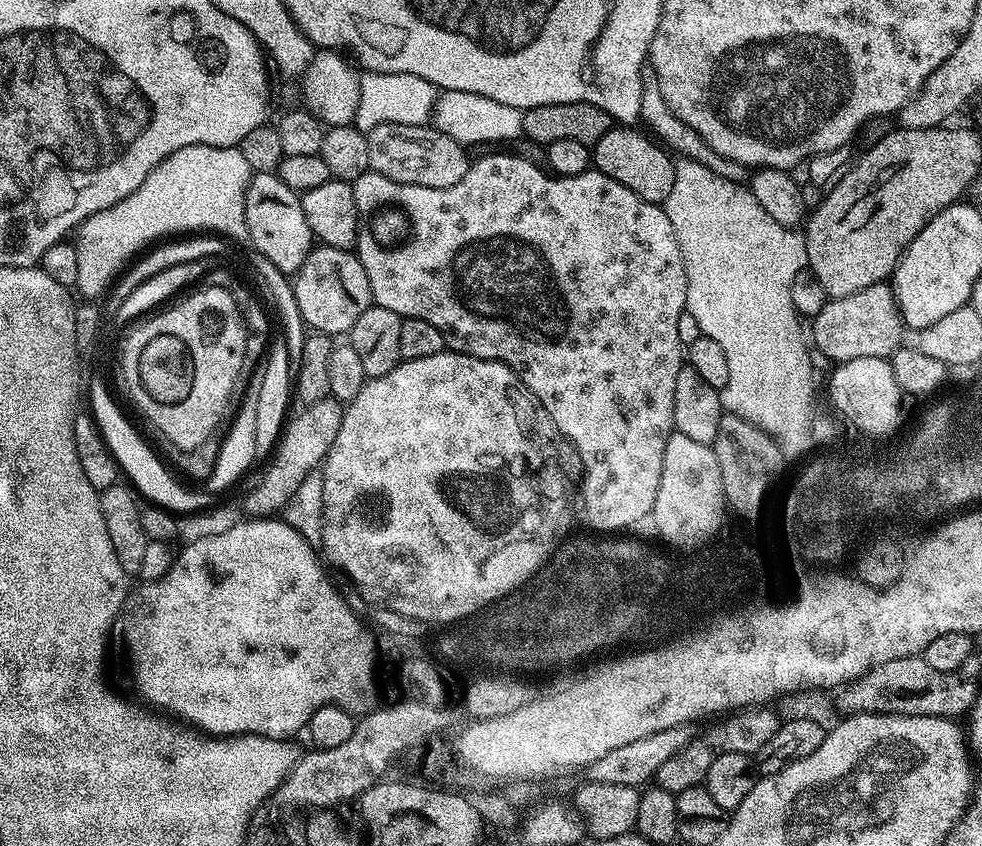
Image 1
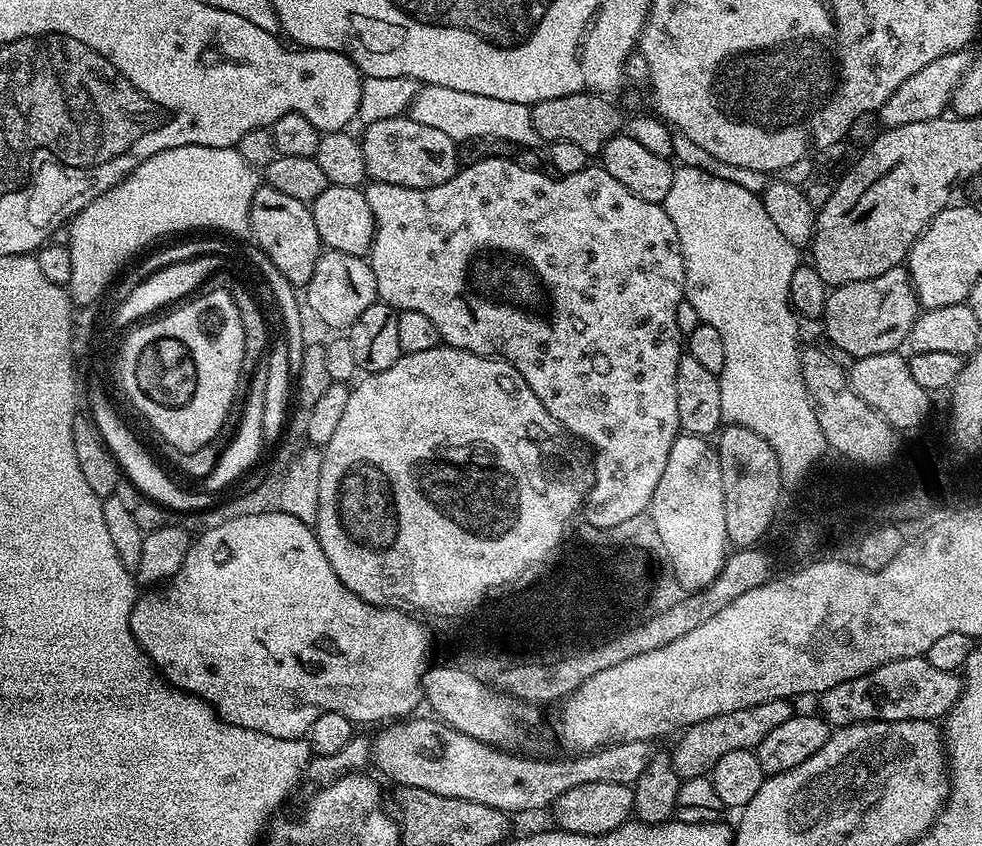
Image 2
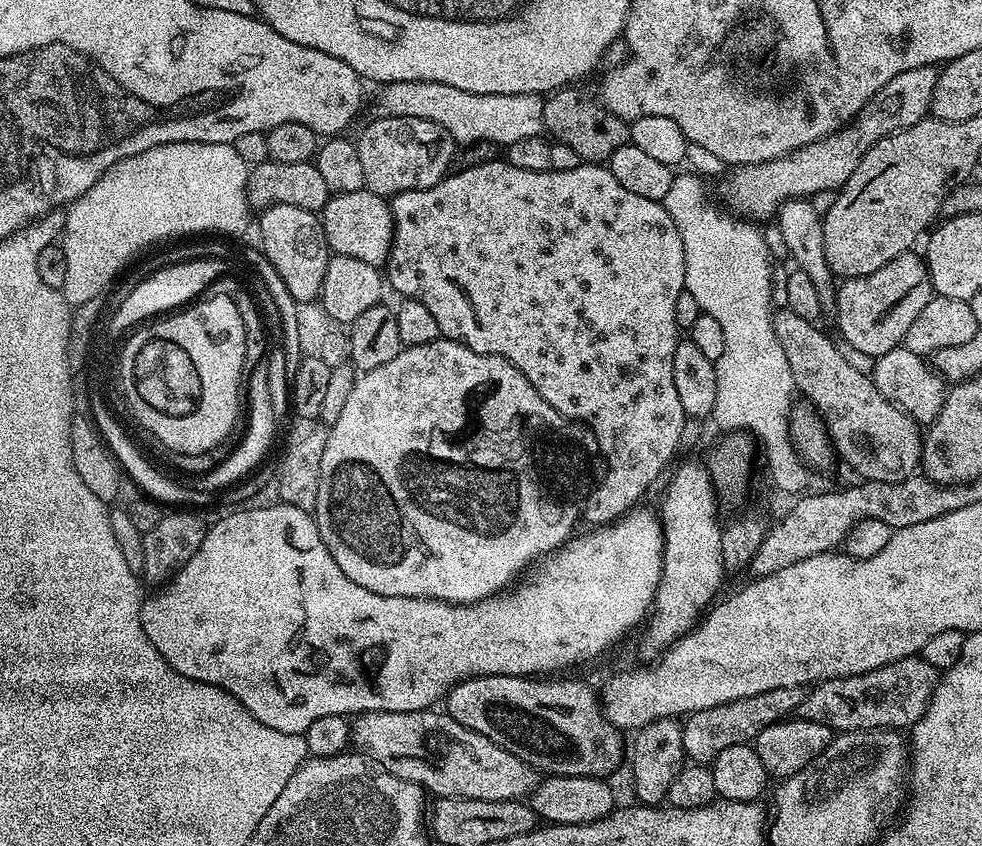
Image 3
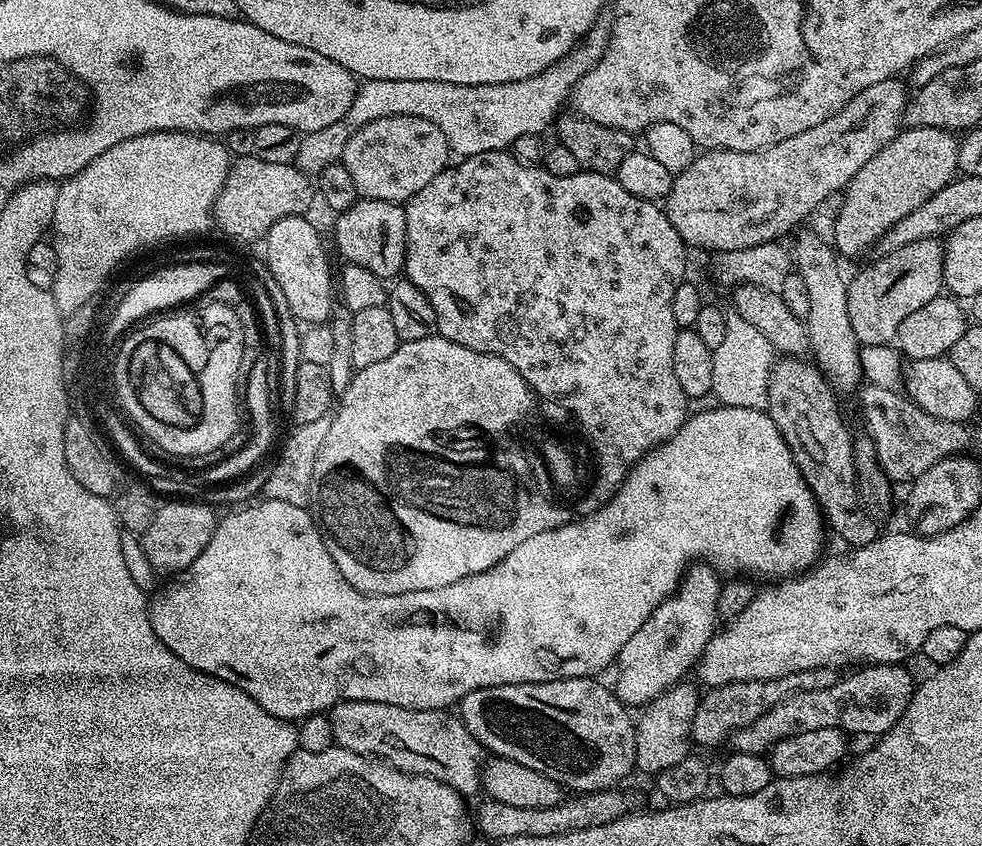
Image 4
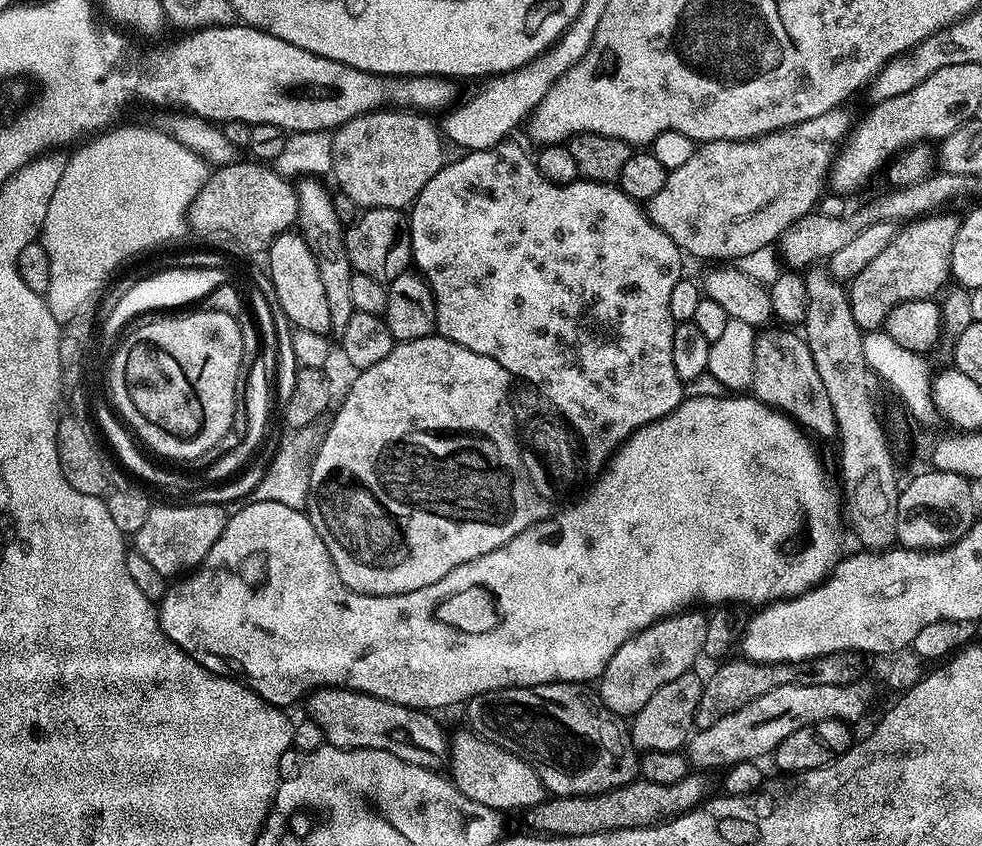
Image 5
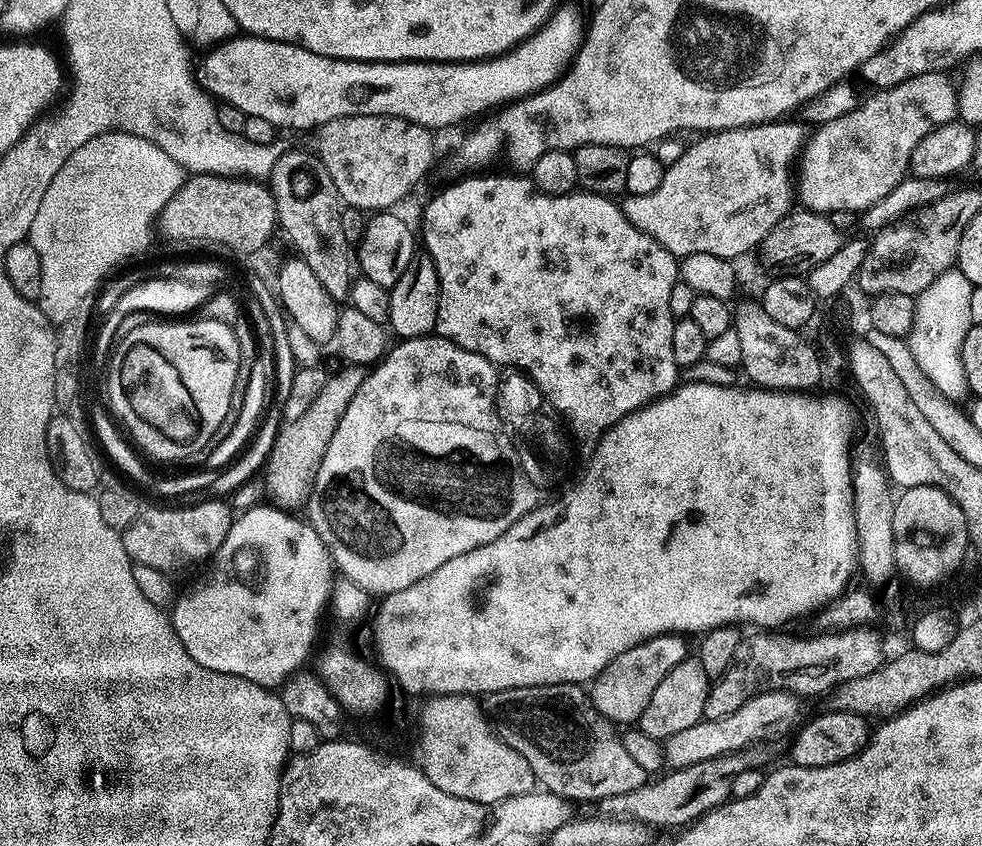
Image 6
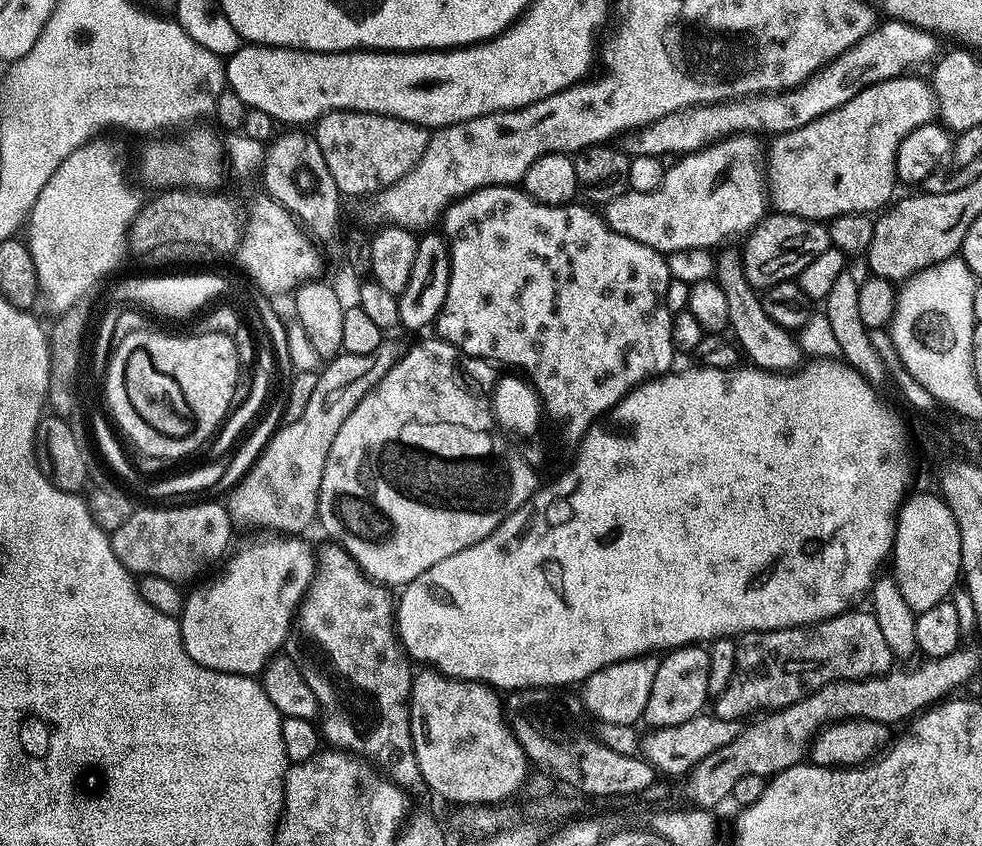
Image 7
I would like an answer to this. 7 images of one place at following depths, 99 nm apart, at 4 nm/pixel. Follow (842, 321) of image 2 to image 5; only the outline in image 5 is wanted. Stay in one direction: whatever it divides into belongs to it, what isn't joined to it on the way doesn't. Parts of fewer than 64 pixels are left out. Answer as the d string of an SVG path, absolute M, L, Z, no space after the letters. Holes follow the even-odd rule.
M933 214L907 221L897 231L890 246L886 246L886 250L882 250L882 254L862 270L862 274L850 281L848 301L854 322L858 322L860 329L879 329L886 314L894 310L896 304L935 297L935 292L944 283L949 283L954 238L958 238L961 217L944 215L948 214Z

